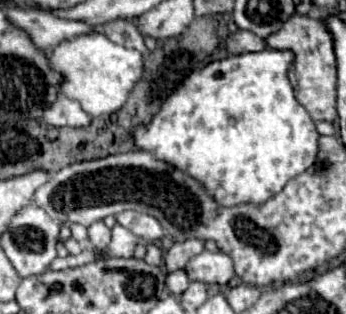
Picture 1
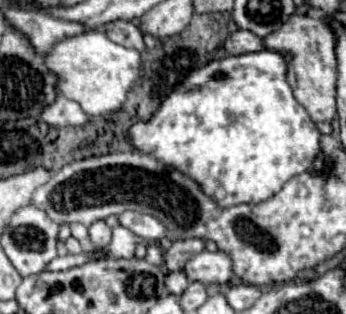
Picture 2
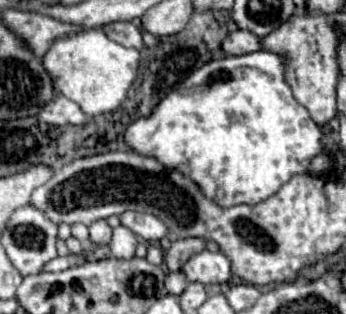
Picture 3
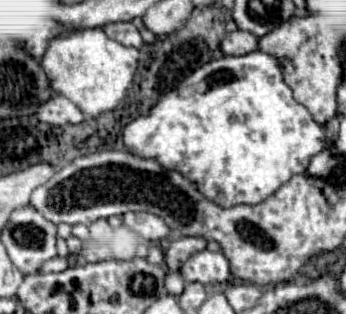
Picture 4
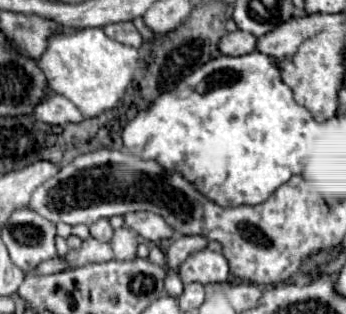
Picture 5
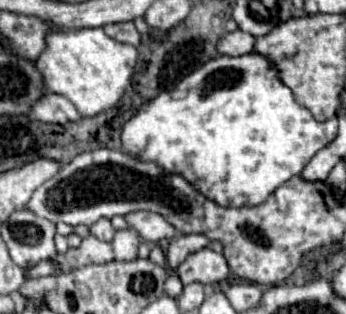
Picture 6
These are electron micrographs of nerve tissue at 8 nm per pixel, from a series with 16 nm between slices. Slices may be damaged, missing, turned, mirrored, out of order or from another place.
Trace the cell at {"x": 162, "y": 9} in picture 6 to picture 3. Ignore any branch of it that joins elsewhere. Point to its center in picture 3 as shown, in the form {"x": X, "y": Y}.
{"x": 168, "y": 19}

